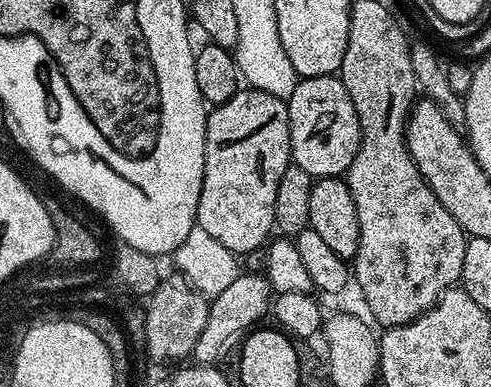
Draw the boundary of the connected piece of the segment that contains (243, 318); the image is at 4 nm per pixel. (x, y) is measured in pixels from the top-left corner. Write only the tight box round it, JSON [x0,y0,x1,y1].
[193,272,273,366]

